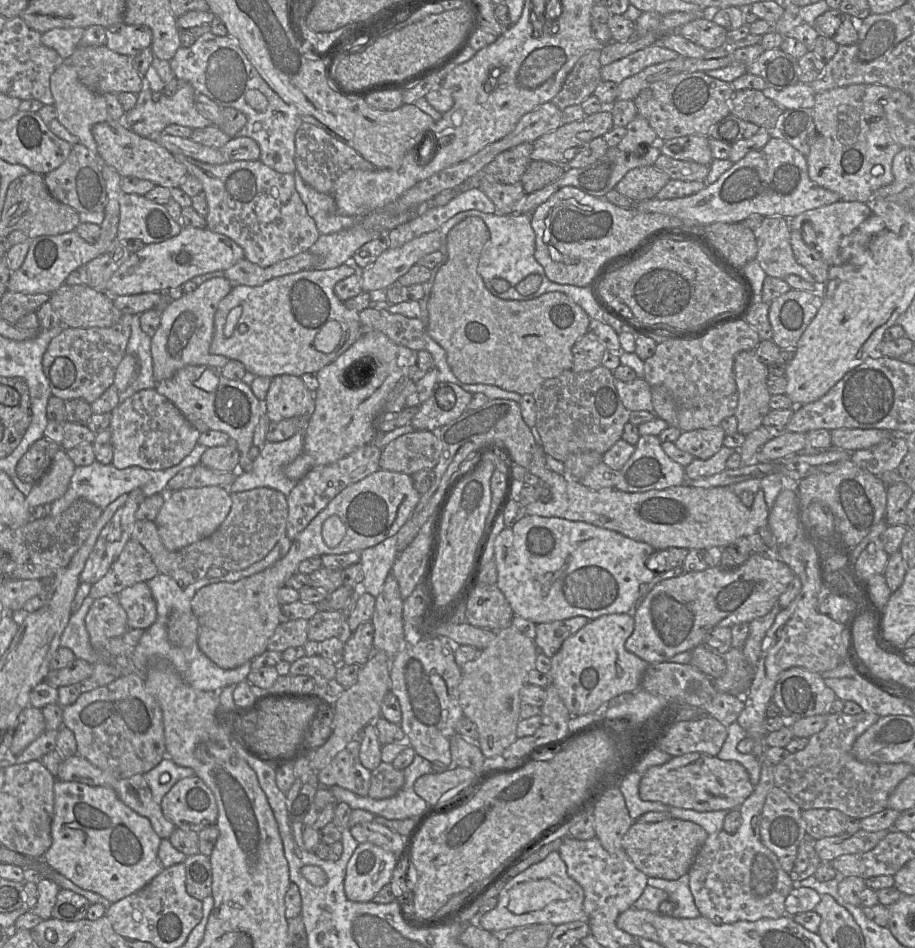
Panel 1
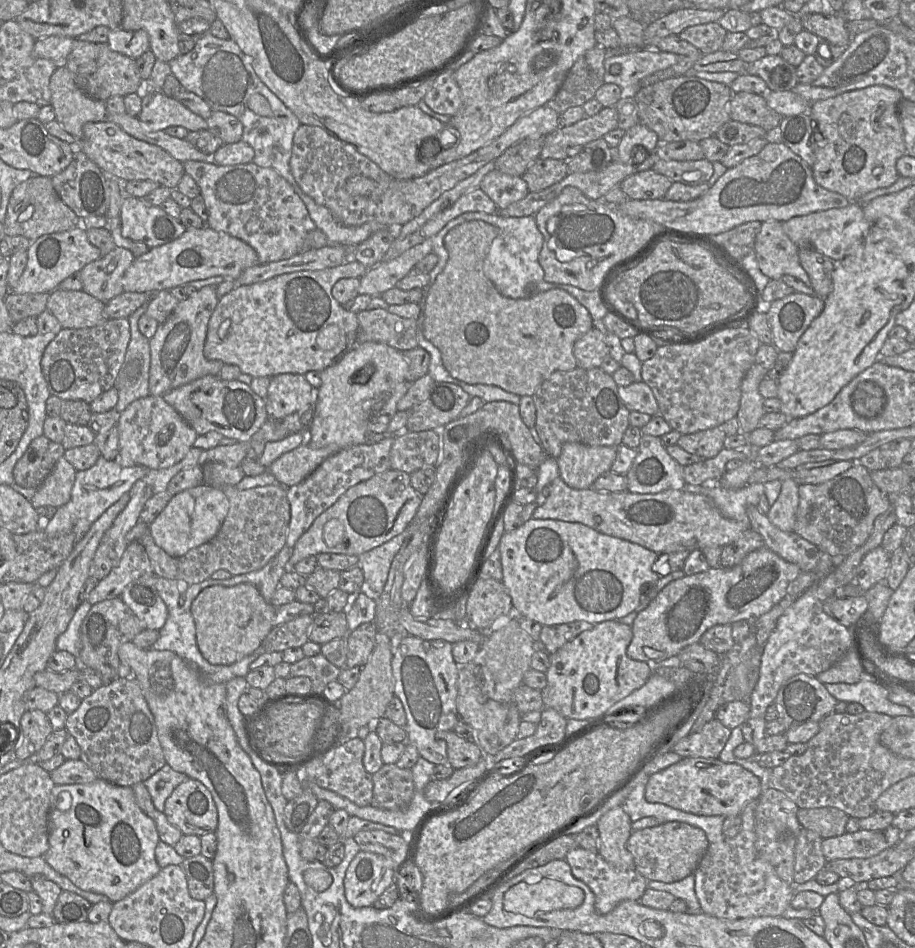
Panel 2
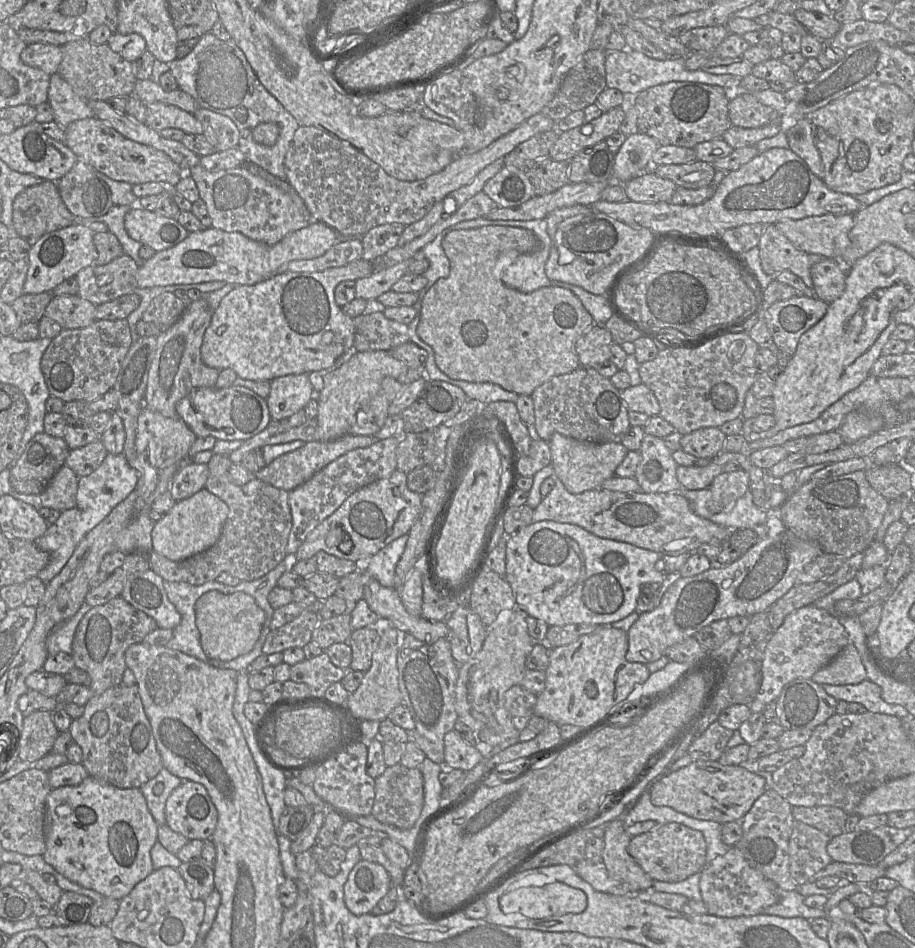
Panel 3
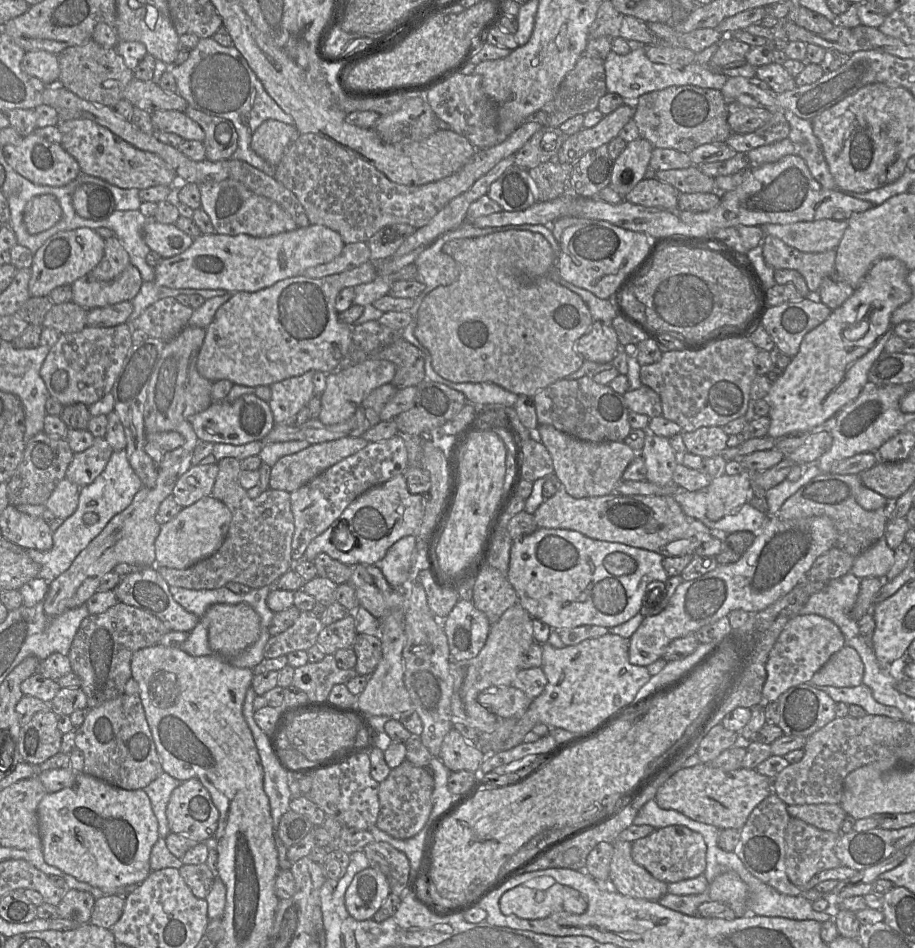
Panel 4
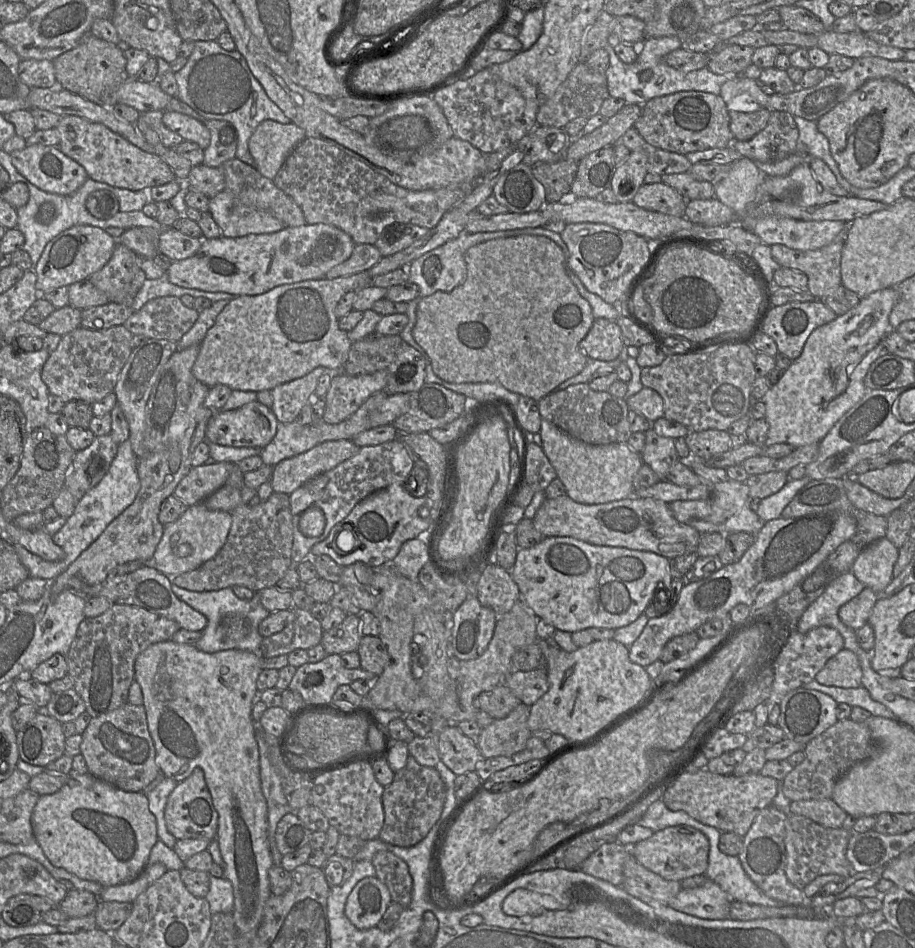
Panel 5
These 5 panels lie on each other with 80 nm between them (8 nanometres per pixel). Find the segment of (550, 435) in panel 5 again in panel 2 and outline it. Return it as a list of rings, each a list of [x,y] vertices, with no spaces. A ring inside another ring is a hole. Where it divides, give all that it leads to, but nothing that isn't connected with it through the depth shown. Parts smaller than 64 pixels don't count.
[[[565,443],[556,459],[560,478],[571,488],[591,488],[602,474],[611,471],[617,447]]]

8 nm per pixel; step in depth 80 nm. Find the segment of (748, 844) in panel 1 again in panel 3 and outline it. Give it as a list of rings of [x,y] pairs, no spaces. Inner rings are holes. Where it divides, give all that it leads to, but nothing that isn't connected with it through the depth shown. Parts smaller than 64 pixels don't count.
[[[737,846],[730,847],[724,855],[706,863],[700,872],[699,887],[707,912],[719,917],[762,914],[767,907],[778,901],[779,887],[753,868]]]

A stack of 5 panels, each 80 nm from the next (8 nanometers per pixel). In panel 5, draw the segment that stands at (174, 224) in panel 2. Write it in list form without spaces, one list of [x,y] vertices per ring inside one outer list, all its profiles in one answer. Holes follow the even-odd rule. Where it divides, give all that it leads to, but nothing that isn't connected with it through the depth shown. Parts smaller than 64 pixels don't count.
[[[174,227],[164,228],[159,237],[159,253],[171,261],[192,257],[201,247],[202,238],[189,237]]]

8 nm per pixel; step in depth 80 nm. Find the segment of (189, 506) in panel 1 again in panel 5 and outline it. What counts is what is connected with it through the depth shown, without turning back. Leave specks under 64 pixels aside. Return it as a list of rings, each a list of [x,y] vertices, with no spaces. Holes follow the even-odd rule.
[[[202,502],[188,507],[179,519],[164,526],[152,565],[168,577],[195,570],[221,550],[231,525],[232,515],[229,512],[210,510]]]

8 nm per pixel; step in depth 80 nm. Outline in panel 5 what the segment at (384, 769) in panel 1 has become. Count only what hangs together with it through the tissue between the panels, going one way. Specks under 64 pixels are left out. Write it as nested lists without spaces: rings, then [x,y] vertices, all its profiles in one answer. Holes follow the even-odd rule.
[[[409,755],[405,767],[395,772],[392,783],[384,787],[384,823],[378,838],[400,847],[416,845],[440,819],[445,797],[446,787],[436,768],[422,766]]]

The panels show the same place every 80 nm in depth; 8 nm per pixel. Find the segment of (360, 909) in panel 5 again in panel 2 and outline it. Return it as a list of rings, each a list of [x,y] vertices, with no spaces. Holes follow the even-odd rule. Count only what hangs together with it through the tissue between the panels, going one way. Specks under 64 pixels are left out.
[[[359,851],[350,862],[344,878],[344,894],[354,908],[373,906],[378,897],[394,883],[394,869],[382,855]]]

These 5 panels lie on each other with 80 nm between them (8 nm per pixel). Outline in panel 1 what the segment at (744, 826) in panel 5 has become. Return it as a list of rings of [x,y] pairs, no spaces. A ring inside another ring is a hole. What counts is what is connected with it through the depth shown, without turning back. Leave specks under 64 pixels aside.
[[[691,752],[674,756],[662,765],[647,769],[641,777],[639,796],[644,801],[656,801],[678,808],[708,812],[739,809],[753,793],[754,788],[747,770],[738,762]]]

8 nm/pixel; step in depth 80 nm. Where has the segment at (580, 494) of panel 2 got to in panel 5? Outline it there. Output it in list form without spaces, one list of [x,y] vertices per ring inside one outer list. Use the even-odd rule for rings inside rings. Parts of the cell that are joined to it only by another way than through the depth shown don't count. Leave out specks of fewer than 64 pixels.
[[[567,494],[545,499],[532,521],[545,538],[572,537],[592,545],[650,551],[667,559],[695,552],[701,536],[676,520],[666,502],[635,495],[604,504],[577,503]]]

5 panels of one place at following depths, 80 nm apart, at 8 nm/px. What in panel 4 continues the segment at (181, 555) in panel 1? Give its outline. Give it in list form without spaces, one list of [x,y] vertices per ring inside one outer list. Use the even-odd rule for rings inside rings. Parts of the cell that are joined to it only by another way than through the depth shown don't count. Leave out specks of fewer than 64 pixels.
[[[226,457],[216,464],[218,474],[211,496],[223,502],[232,515],[222,545],[214,554],[188,568],[157,567],[157,571],[169,586],[191,590],[218,589],[229,582],[238,582],[251,589],[275,586],[277,580],[295,564],[291,556],[294,518],[290,493],[269,488],[252,499],[239,482],[240,460]]]

